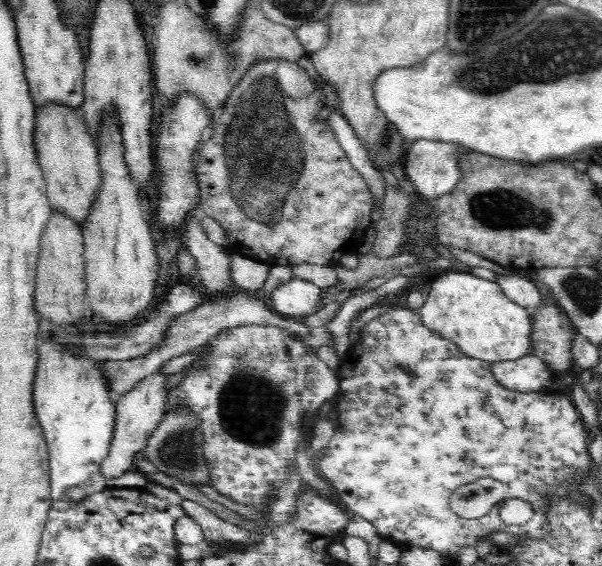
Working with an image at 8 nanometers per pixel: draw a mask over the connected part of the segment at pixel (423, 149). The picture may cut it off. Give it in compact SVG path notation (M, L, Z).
M420 138L410 141L402 161L405 177L412 182L415 193L421 196L423 201L432 201L441 195L444 196L454 190L461 181L459 158L466 153L466 150L454 142L421 140Z

